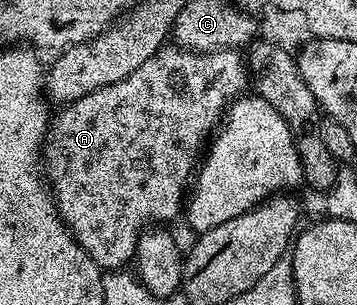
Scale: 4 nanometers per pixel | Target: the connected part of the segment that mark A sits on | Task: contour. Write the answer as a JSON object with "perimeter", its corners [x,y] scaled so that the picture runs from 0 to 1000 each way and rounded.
{"perimeter":[[[462,151],[420,187],[375,243],[342,256],[342,269],[319,269],[308,282],[286,282],[230,321],[218,321],[188,348],[171,351],[171,367],[154,370],[134,423],[132,449],[118,489],[118,551],[129,567],[132,600],[140,607],[140,643],[168,698],[168,715],[190,748],[190,764],[218,793],[218,807],[252,839],[286,885],[336,885],[347,866],[373,849],[381,833],[381,797],[392,764],[417,741],[448,741],[459,721],[482,721],[507,705],[521,669],[521,633],[543,587],[543,567],[566,525],[566,502],[577,475],[597,456],[599,436],[613,423],[633,357],[653,328],[686,311],[700,289],[700,226],[686,187],[669,167],[636,157],[619,170],[527,170],[515,157]]]}

